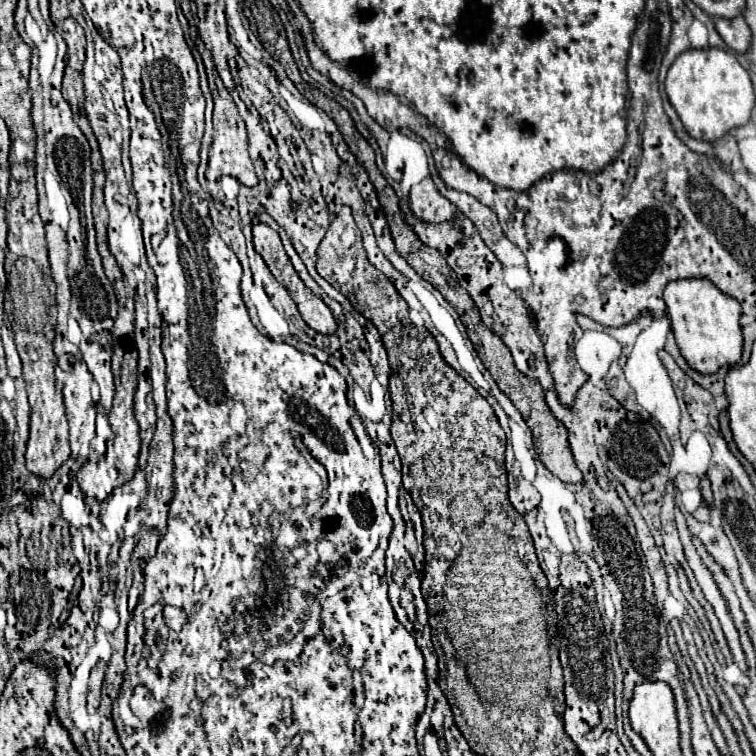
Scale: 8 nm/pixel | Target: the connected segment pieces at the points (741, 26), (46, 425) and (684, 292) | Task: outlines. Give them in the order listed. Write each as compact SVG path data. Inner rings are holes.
M737 16L733 20L727 18L717 18L715 20L717 32L721 34L721 38L725 40L725 44L737 52L737 54L745 54L751 46L751 30L747 28L743 16Z
M23 364L29 404L31 404L31 428L29 428L29 442L27 442L27 470L39 478L51 478L55 470L67 462L71 456L69 448L69 430L63 406L63 394L57 390L55 384L55 368L51 364Z
M699 276L669 282L663 298L667 304L667 314L671 318L671 328L677 346L693 370L711 374L725 364L733 366L741 360L743 348L743 334L739 326L741 304L733 296L727 296L719 288L715 288L711 280Z

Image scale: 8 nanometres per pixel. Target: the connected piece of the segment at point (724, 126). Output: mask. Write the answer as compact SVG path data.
M691 48L681 52L669 68L665 90L687 132L697 140L715 140L735 126L743 126L753 110L755 96L749 72L721 48Z

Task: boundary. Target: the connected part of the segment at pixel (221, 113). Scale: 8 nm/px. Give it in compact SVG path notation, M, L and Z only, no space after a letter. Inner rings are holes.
M215 98L217 106L213 110L213 144L211 144L211 150L209 150L209 168L207 168L207 178L209 180L217 180L225 174L229 176L235 176L241 184L245 186L257 186L257 176L255 176L255 170L253 170L253 164L251 164L251 158L248 153L248 140L246 127L237 112L237 106L235 102L229 102L227 98Z

